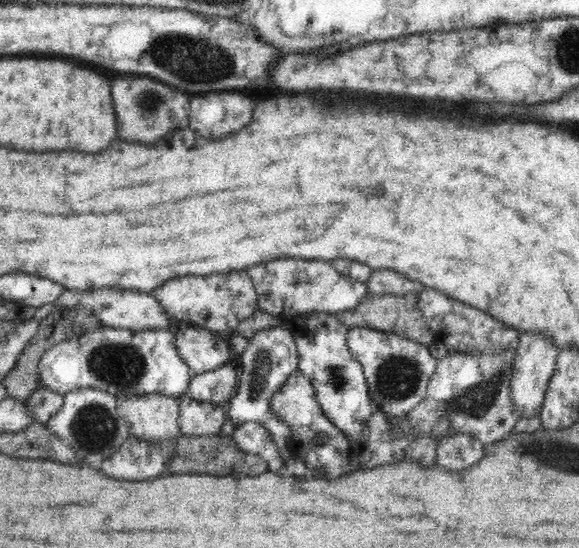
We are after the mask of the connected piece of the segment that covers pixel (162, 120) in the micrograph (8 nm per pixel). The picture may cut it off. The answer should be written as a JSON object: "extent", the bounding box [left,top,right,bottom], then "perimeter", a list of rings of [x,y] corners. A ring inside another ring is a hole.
{"extent":[111,78,190,143],"perimeter":[[[151,78],[117,79],[111,83],[111,87],[113,87],[113,103],[117,113],[117,135],[123,141],[153,143],[171,131],[179,131],[190,125],[187,111],[190,93],[173,89],[169,84],[163,85],[163,82],[151,81]],[[151,115],[156,115],[155,120],[151,120]]]}

